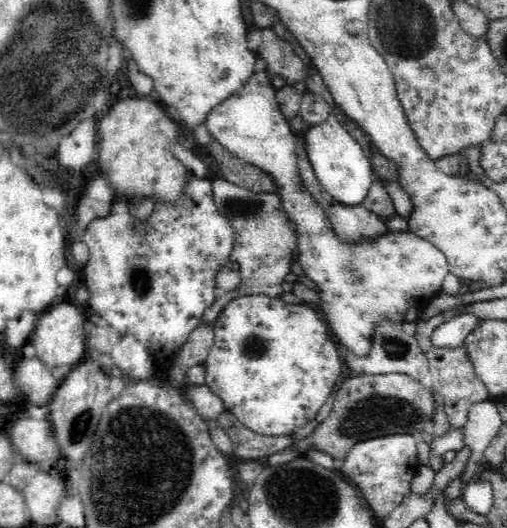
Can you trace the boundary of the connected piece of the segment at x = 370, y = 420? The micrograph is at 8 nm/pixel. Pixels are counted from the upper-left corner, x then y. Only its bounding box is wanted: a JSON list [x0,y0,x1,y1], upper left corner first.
[219,373,435,459]

